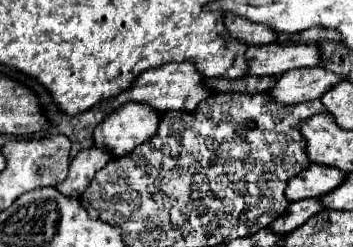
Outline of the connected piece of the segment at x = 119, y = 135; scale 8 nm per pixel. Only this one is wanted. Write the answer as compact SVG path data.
M120 105L114 109L94 131L94 145L110 151L114 157L128 155L134 147L142 145L150 137L156 135L160 123L160 113L152 113L152 109L144 109L144 105Z

